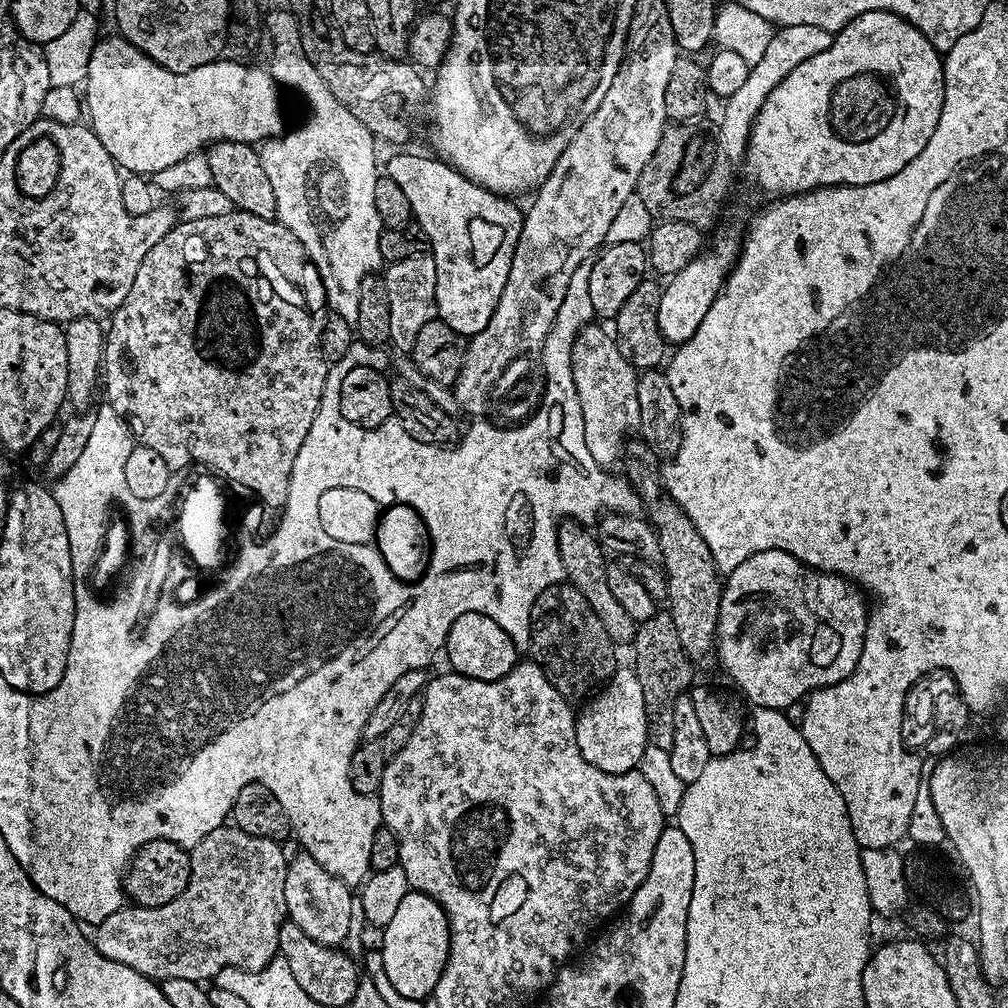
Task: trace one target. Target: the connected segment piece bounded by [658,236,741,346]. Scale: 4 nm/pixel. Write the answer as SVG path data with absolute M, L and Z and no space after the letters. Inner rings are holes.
M720 236L707 250L701 251L682 270L678 270L663 285L660 305L658 306L658 328L669 345L685 344L696 333L702 318L710 310L710 306L724 291L724 283L728 281L736 257L740 255L741 245L736 244L732 236ZM709 251L709 252L708 252ZM668 284L668 285L667 285Z

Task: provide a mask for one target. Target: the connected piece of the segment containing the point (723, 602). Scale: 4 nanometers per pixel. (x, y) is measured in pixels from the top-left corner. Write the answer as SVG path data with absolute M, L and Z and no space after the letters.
M762 550L751 556L750 558L746 558L746 562L742 562L742 566L738 566L735 568L733 572L727 573L726 579L722 584L722 591L720 593L720 613L718 614L718 630L716 631L716 654L718 657L719 667L724 667L726 671L728 671L728 676L733 680L734 683L737 684L738 687L744 691L744 696L749 700L749 705L758 707L758 708L779 708L781 710L785 710L790 707L792 703L798 703L803 701L805 697L813 692L817 692L819 688L829 688L830 686L834 686L838 682L842 682L847 676L852 673L858 666L858 658L862 654L862 646L864 645L864 639L866 638L866 626L868 625L868 614L870 611L869 605L866 603L864 605L864 600L866 601L866 596L863 591L857 585L847 581L843 576L838 576L834 572L817 572L814 568L807 568L805 564L801 564L798 558L794 558L790 554L786 554L782 550Z

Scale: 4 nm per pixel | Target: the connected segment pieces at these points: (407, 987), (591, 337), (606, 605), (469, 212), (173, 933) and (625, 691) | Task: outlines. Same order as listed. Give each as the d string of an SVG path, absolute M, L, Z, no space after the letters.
M410 890L406 898L402 898L394 918L390 918L390 922L382 929L382 940L383 936L384 949L378 953L378 959L384 965L390 986L394 986L394 990L398 990L398 994L405 998L429 999L435 993L438 978L442 978L442 970L448 961L448 915L444 913L444 907L434 898Z
M588 322L583 325L584 329L576 336L576 341L572 344L572 356L570 352L570 363L572 365L572 377L574 378L574 390L576 391L576 397L580 403L580 409L582 410L582 426L584 427L584 433L586 434L586 448L590 450L590 454L593 455L594 460L599 464L605 466L612 466L611 464L619 465L621 463L624 454L624 441L629 439L635 433L639 426L639 410L638 410L638 370L634 365L631 365L625 358L622 358L618 352L618 346L615 345L613 340L613 333L609 331L607 327L601 326L596 322Z
M564 518L559 521L556 537L558 538L558 554L562 558L567 583L575 586L582 594L582 598L586 598L586 602L590 602L590 610L594 610L594 614L598 614L598 619L606 629L606 634L610 634L613 644L617 646L631 645L635 641L638 625L636 620L630 618L630 614L626 614L625 608L614 598L614 593L606 582L610 564L609 561L604 561L606 552L594 535L593 529L585 526L581 521Z
M400 150L397 156L388 160L386 175L406 194L410 201L415 223L428 235L430 255L436 263L438 286L436 287L436 310L439 319L450 326L458 335L470 338L478 334L490 322L490 314L498 306L498 298L502 298L502 286L506 286L506 278L510 274L510 266L514 258L516 243L524 225L524 212L509 197L500 196L496 192L478 186L467 180L460 171L435 155L415 156L412 152Z
M235 826L210 830L206 838L199 840L190 849L190 882L186 890L182 890L174 902L166 902L166 906L125 906L110 914L110 918L95 925L94 943L97 952L157 982L170 978L208 982L227 968L262 971L271 960L277 959L279 928L283 926L288 914L286 870L289 857L284 856L280 848L283 847L279 840L258 838Z
M617 667L612 677L584 706L584 709L579 709L576 717L576 737L582 758L598 766L598 770L610 774L633 771L639 765L644 748L649 745L646 702L642 698L642 686L638 682L635 667Z

